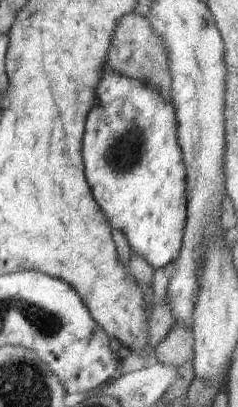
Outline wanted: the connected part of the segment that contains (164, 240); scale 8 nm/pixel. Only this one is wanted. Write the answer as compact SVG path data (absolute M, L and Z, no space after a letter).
M103 72L97 86L97 102L87 113L82 138L82 157L92 195L108 224L121 230L130 250L154 268L163 268L180 255L186 225L186 168L178 143L175 109L157 89L118 72Z

